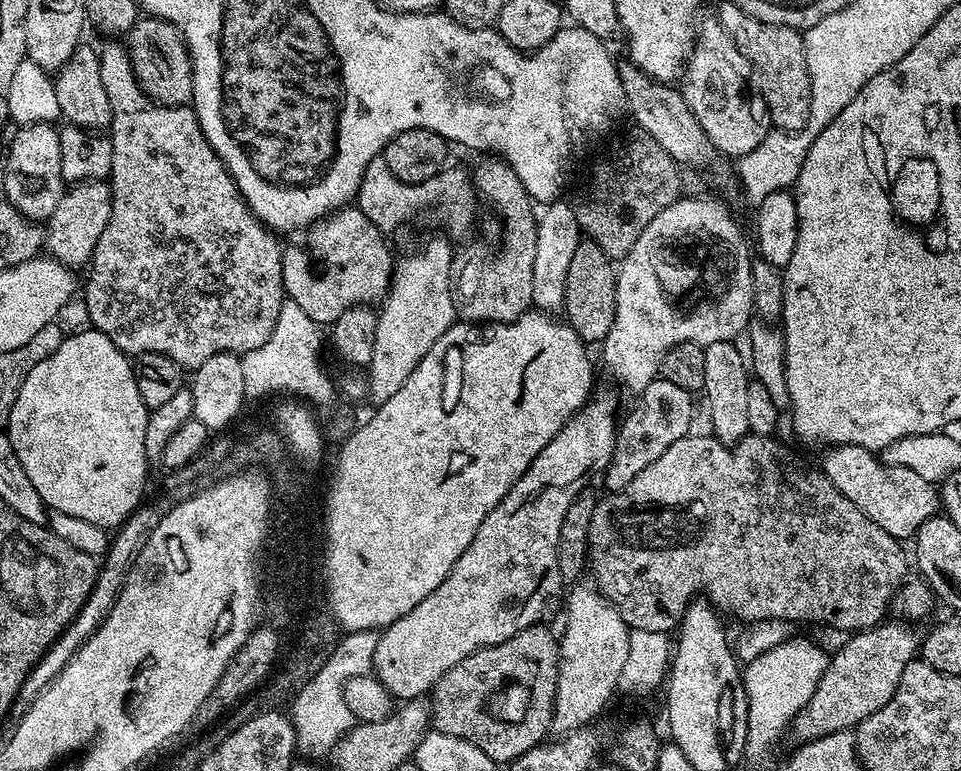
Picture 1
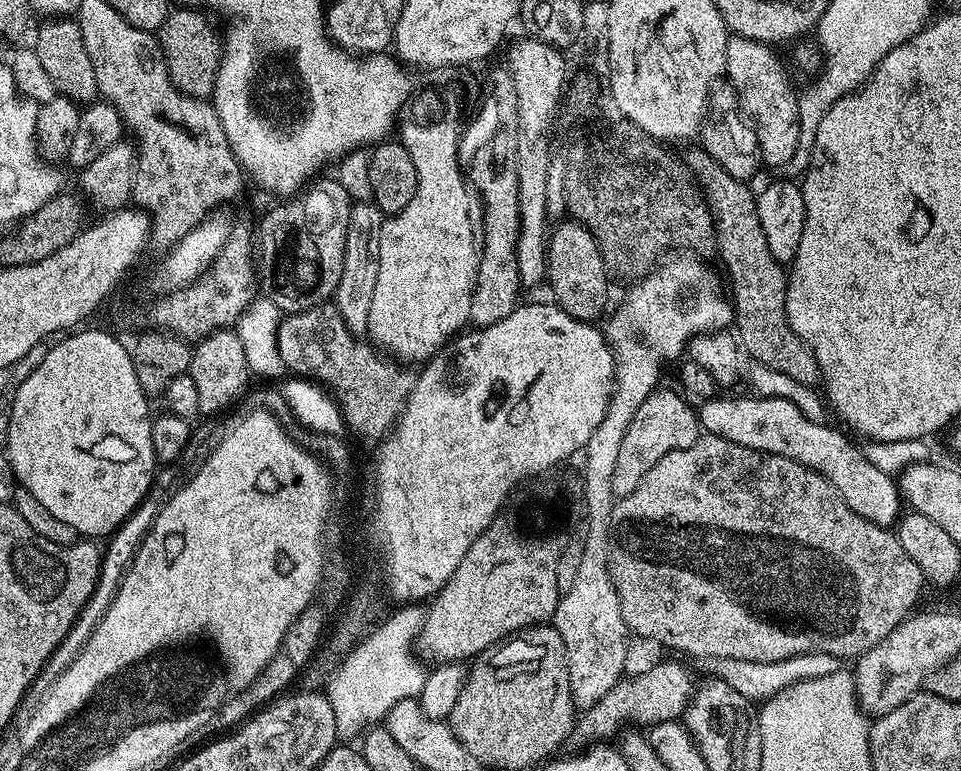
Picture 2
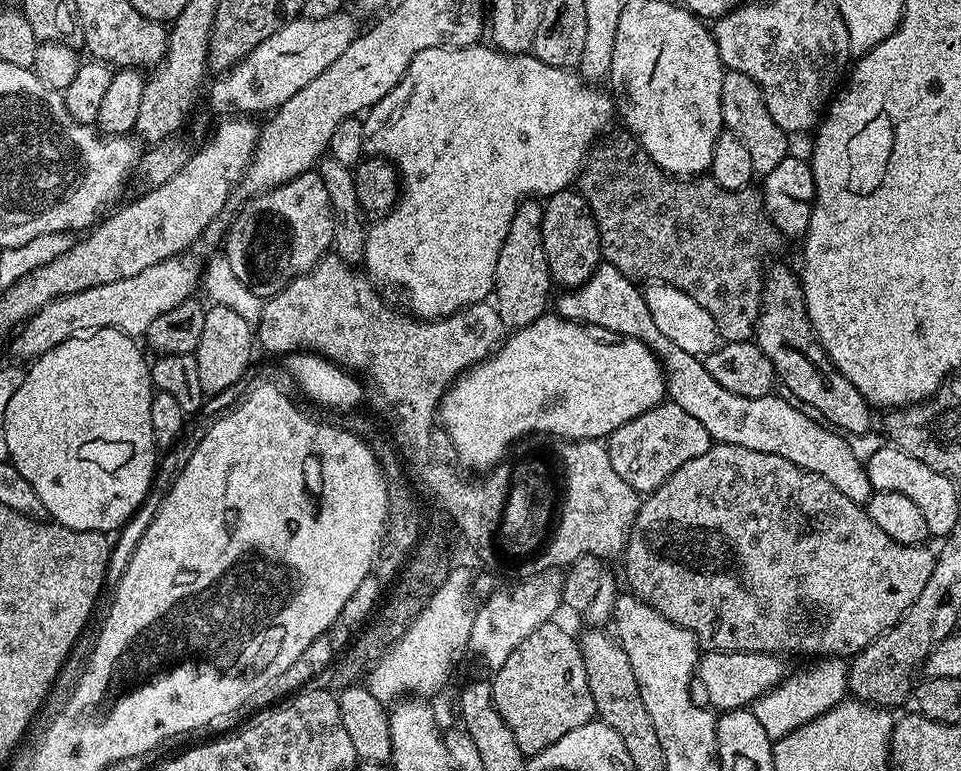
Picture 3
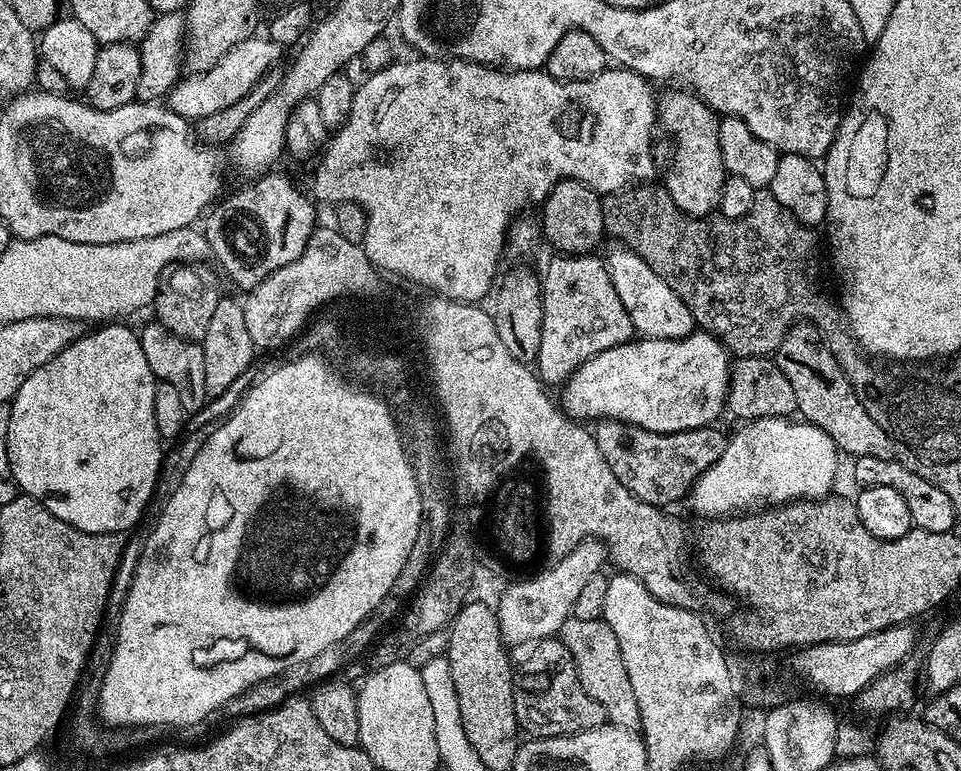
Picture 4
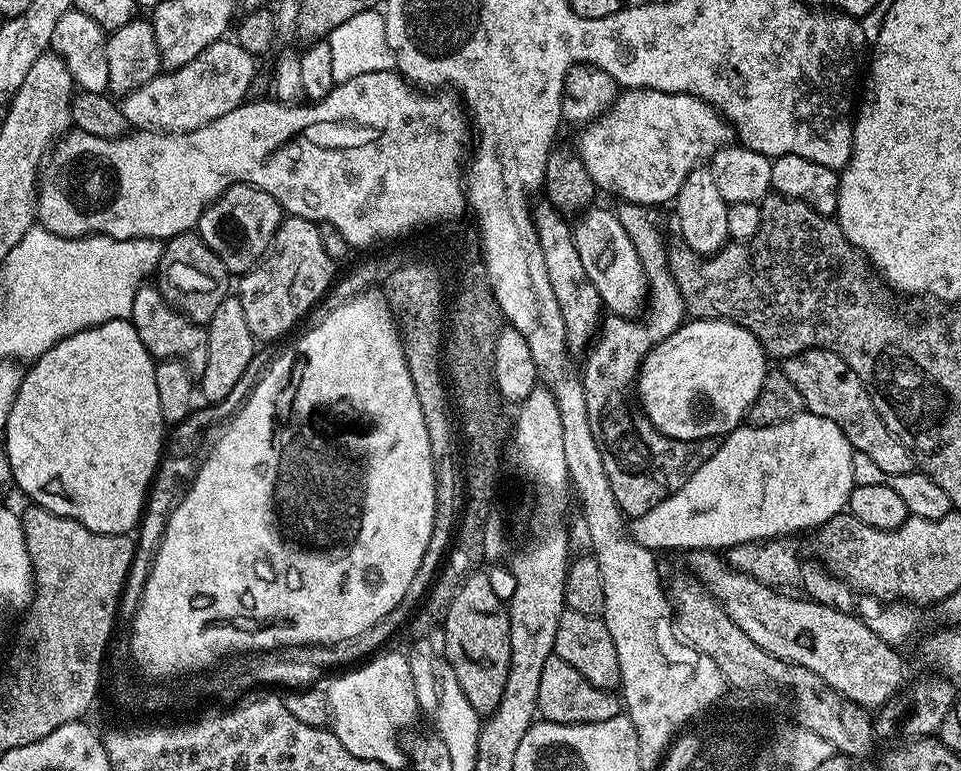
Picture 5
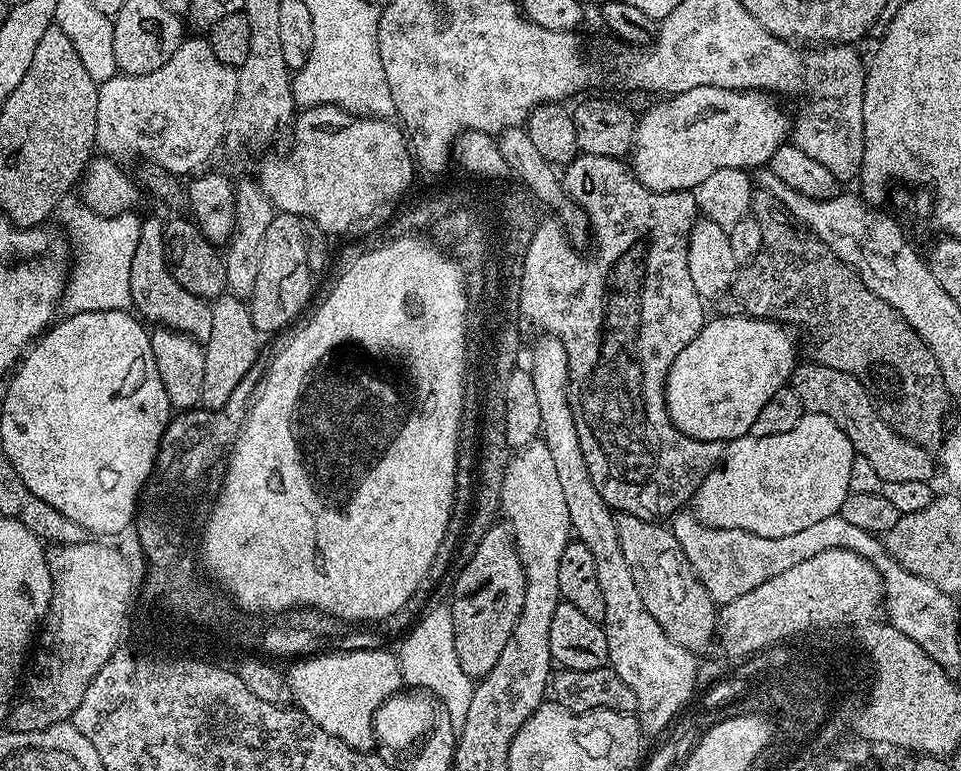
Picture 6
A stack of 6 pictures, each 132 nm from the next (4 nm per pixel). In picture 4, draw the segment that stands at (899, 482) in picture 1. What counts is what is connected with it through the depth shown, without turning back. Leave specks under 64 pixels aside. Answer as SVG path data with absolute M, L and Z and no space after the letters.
M553 255L553 260L545 266L540 276L540 294L542 296L542 342L538 346L538 354L534 361L535 371L545 385L563 385L582 366L584 360L589 360L602 350L610 350L618 342L618 338L628 338L633 335L630 314L626 314L626 306L618 299L614 290L614 282L610 282L608 265L599 255L586 256Z

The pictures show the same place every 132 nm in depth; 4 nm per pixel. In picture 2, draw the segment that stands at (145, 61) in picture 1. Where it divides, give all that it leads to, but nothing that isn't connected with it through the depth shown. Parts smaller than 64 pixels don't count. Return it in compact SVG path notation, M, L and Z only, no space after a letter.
M185 6L185 8L173 7L168 17L160 23L158 29L158 43L160 54L164 58L164 65L178 90L182 90L186 96L208 98L212 95L212 87L216 81L216 71L220 65L222 55L222 40L218 35L218 28L208 21L209 13L199 8Z

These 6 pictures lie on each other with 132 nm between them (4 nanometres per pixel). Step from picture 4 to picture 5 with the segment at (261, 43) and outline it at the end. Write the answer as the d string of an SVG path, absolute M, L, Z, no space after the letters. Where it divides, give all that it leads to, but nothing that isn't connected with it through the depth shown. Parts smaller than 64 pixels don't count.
M225 38L211 44L194 62L186 62L177 72L161 71L146 86L138 86L119 105L129 125L140 130L162 132L189 132L198 130L222 114L230 114L245 103L248 83L256 76L257 57L251 56L235 39Z

